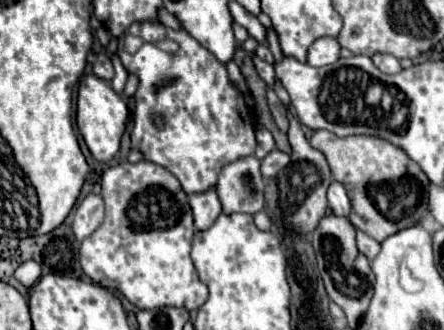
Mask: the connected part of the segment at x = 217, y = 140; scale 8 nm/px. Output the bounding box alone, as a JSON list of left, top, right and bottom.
[117,22,255,194]

